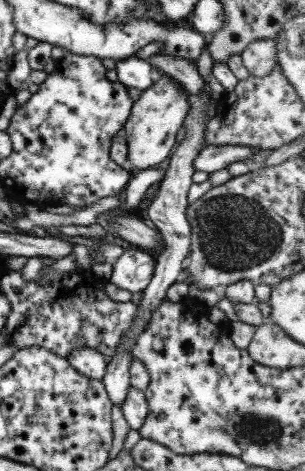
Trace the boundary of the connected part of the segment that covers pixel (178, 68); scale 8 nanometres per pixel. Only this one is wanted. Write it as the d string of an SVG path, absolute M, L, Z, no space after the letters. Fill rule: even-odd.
M164 53L152 54L146 59L151 66L158 68L177 80L187 90L189 96L199 94L203 90L203 79L197 74L197 66L193 60L185 58L173 58Z

